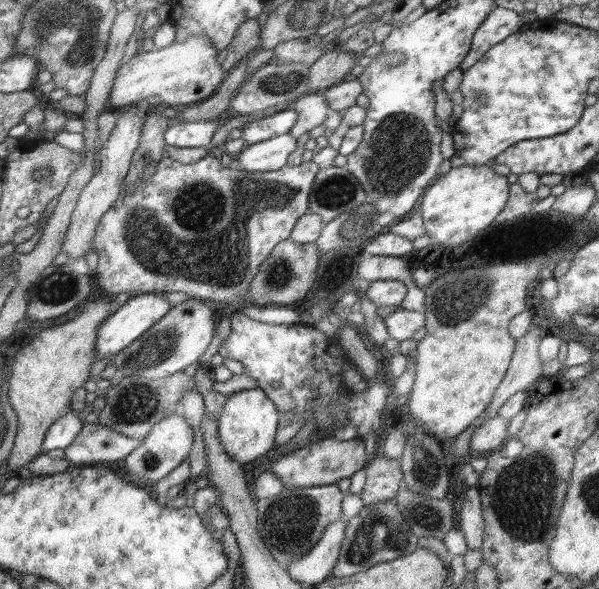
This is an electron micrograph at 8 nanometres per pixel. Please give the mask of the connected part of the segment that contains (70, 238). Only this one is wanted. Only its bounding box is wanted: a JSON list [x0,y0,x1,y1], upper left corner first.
[61,104,144,261]

